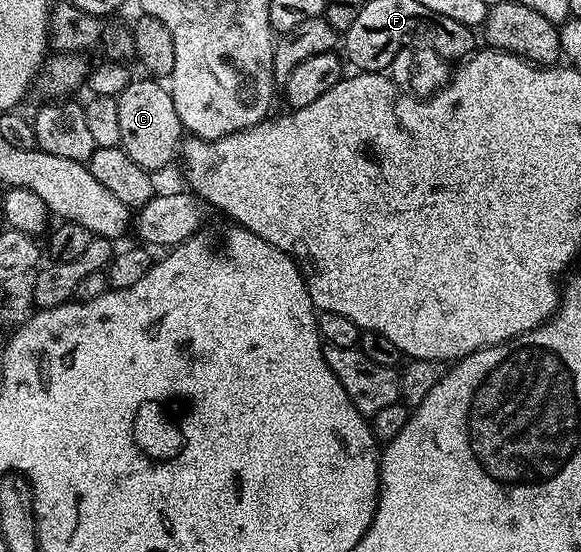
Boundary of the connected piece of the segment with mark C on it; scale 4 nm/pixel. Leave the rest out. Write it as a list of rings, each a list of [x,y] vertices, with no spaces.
[[[153,78],[132,79],[116,98],[119,117],[119,146],[134,163],[146,170],[157,172],[165,167],[178,153],[183,140],[180,117],[173,105],[168,87],[163,87]]]

